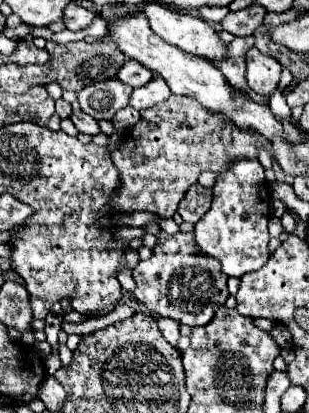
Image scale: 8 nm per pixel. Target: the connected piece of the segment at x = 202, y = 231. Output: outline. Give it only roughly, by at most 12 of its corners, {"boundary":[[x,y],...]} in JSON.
{"boundary":[[240,158],[196,222],[200,250],[226,276],[260,270],[268,252],[264,166]]}

